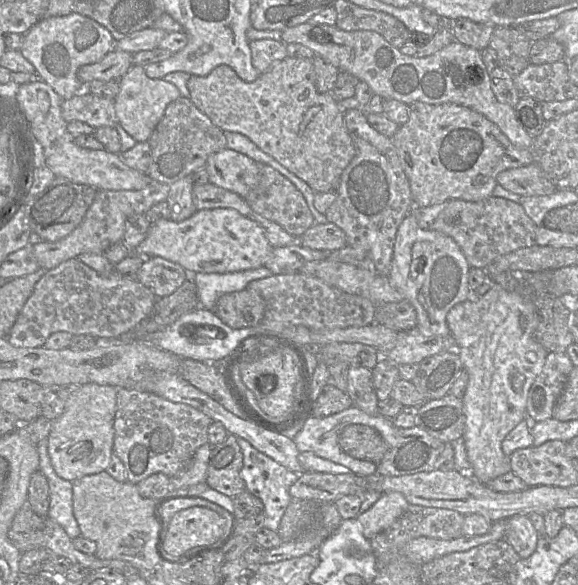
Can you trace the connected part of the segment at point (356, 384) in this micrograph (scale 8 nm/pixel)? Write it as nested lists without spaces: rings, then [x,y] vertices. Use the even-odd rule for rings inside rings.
[[[349,366],[347,393],[354,407],[370,416],[379,415],[379,401],[373,386],[372,370],[361,366]]]

